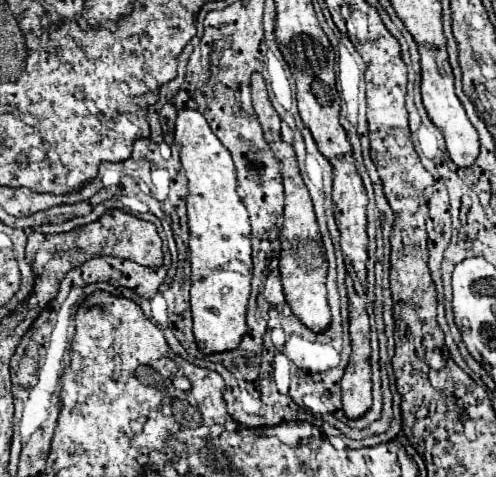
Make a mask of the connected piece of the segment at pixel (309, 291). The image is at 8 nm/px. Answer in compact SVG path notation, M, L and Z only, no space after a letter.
M258 72L252 74L252 104L254 104L256 116L262 124L266 142L270 144L272 152L282 160L286 206L284 206L284 228L282 228L282 236L280 236L280 244L282 244L280 274L282 274L286 302L292 308L294 316L304 326L308 326L312 332L324 332L332 322L332 314L330 314L330 306L328 306L328 300L326 300L328 260L326 260L326 252L324 252L324 246L322 246L322 236L318 232L318 222L316 222L316 216L314 216L314 208L312 208L308 188L306 188L306 184L300 176L300 170L298 170L294 148L292 148L292 144L286 144L280 138L280 116L274 110L270 98L268 98L268 92L266 92L264 78Z

